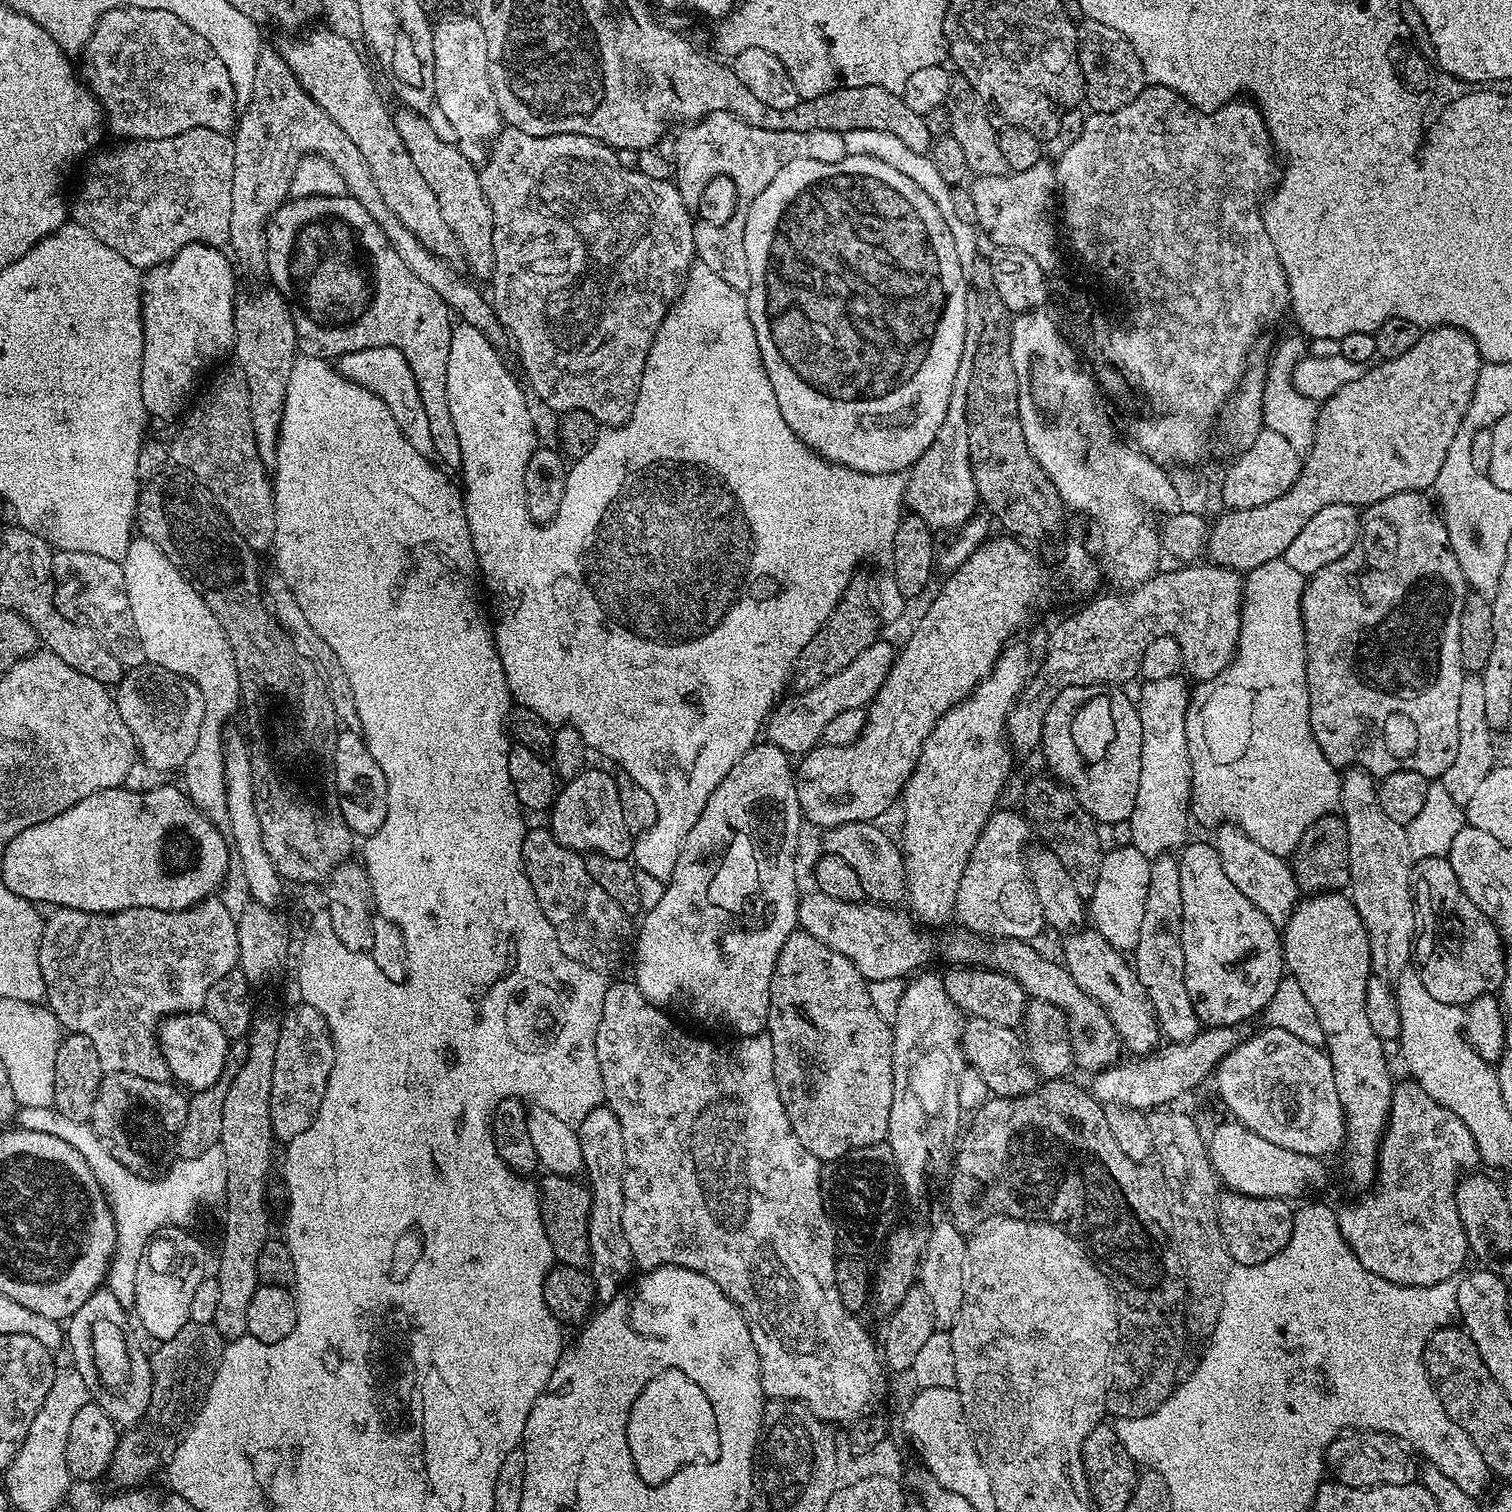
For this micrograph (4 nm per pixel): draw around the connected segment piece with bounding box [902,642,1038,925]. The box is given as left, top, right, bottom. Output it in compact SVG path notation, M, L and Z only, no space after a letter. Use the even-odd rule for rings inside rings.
M1009 643L992 673L961 704L956 704L937 722L930 738L926 738L922 746L916 768L902 793L906 896L909 901L912 899L911 911L915 919L925 925L944 924L948 919L953 919L958 882L962 882L962 874L970 862L970 854L978 842L984 823L997 811L996 799L1012 772L1014 753L1006 735L1008 712L1021 690L1038 671L1038 656L1032 653L1031 646L1016 643Z

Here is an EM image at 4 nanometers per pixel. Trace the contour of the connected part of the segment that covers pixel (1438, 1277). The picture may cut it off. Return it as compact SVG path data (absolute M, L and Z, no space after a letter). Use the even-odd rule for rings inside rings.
M1397 1083L1392 1089L1392 1109L1388 1111L1388 1123L1380 1138L1374 1183L1357 1200L1337 1207L1335 1213L1342 1238L1350 1250L1354 1250L1362 1266L1395 1284L1432 1286L1455 1277L1464 1259L1469 1259L1466 1230L1456 1209L1456 1185L1465 1173L1481 1163L1481 1159L1470 1130L1466 1130L1466 1122L1462 1122L1454 1110L1434 1102L1419 1084L1407 1083Z

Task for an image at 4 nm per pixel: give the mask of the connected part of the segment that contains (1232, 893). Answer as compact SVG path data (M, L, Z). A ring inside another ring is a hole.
M1211 843L1190 844L1178 856L1180 873L1182 874L1182 930L1180 937L1182 938L1182 954L1184 955L1184 969L1186 970L1186 994L1190 994L1190 1002L1194 1006L1201 1025L1214 1027L1243 1025L1244 1020L1250 1019L1251 1016L1259 1017L1263 1013L1264 1008L1270 1002L1270 998L1274 998L1274 990L1278 990L1278 982L1286 974L1282 936L1277 925L1272 924L1270 918L1266 918L1266 914L1262 914L1262 910L1258 910L1258 906L1254 906L1254 902L1250 902L1250 898L1246 898L1246 894L1242 894L1242 890L1238 890L1238 886L1234 886L1234 882L1230 882L1230 878L1226 878L1226 873L1222 871L1222 858L1218 858L1215 847Z

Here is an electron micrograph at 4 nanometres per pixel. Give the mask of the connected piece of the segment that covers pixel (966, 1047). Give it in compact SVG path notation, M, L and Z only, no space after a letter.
M971 1017L963 1021L964 1032L960 1036L960 1048L969 1069L980 1075L980 1080L989 1088L992 1096L1025 1096L1038 1087L1038 1073L1032 1067L1025 1041L1016 1028L998 1026L986 1022L986 1018Z

